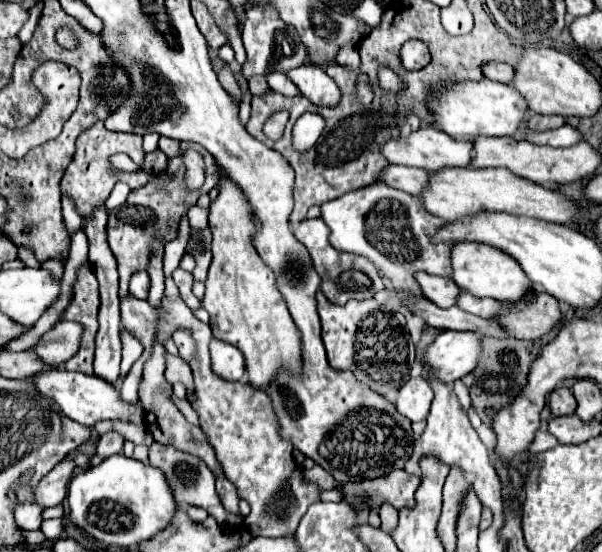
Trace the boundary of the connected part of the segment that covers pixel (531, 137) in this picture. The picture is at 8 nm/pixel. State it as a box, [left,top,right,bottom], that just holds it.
[519,124,583,148]

